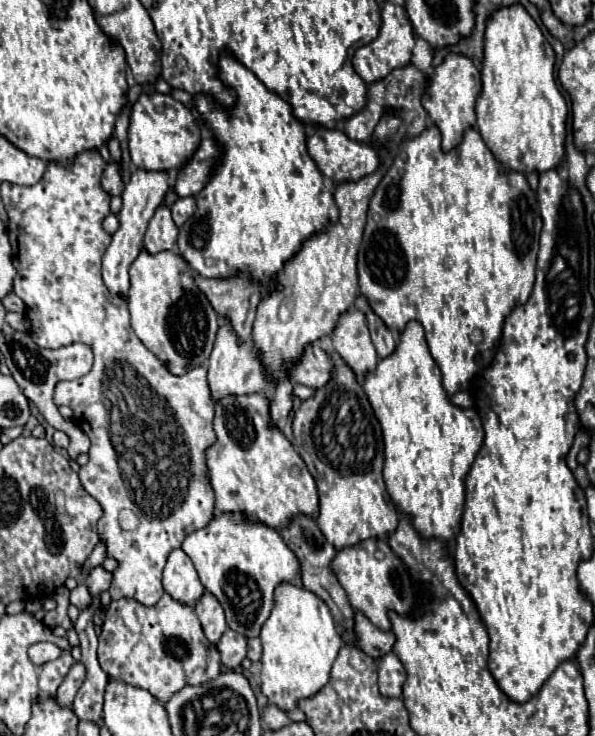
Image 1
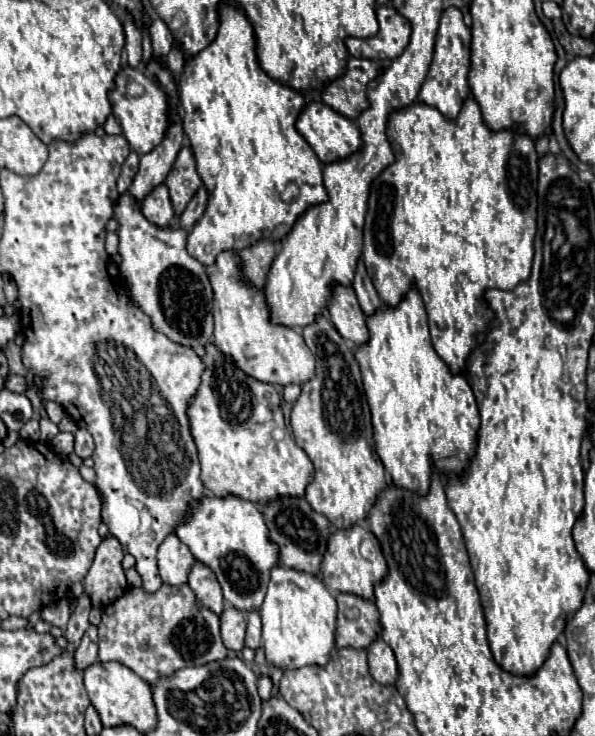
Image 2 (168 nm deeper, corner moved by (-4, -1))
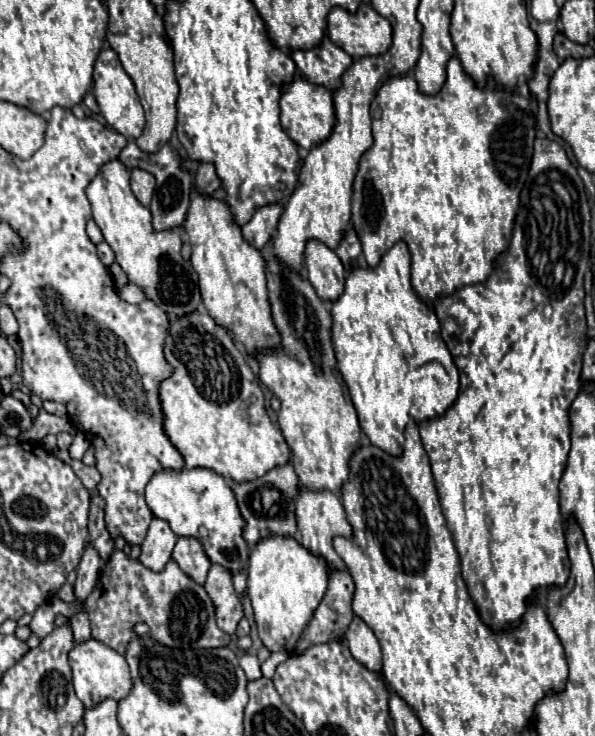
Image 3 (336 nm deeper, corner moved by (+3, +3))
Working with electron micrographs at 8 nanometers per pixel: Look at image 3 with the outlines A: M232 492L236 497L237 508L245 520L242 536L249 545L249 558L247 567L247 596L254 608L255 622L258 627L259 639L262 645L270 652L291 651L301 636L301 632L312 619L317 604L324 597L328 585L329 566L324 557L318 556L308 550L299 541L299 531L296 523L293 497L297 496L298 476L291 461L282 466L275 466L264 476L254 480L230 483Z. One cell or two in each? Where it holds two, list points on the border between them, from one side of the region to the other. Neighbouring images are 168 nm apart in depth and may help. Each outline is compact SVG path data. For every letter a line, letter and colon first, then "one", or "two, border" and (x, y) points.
A: two, border (298, 538), (290, 535), (266, 535), (262, 536), (250, 548)

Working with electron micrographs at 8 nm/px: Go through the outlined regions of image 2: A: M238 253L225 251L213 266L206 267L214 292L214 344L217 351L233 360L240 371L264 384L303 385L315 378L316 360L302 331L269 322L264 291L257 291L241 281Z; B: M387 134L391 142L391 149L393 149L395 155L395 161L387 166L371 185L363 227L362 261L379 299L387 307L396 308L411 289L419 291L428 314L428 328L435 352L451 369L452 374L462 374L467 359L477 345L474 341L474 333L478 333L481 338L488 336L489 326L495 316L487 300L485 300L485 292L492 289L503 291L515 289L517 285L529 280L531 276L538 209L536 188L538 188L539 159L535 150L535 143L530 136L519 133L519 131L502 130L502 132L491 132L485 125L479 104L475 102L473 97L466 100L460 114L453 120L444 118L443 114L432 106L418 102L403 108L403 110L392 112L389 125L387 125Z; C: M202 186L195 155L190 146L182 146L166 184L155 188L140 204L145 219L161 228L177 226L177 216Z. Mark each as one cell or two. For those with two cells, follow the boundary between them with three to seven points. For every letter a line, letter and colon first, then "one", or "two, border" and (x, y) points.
A: one
B: one
C: two, border (166, 184), (172, 208), (177, 215)

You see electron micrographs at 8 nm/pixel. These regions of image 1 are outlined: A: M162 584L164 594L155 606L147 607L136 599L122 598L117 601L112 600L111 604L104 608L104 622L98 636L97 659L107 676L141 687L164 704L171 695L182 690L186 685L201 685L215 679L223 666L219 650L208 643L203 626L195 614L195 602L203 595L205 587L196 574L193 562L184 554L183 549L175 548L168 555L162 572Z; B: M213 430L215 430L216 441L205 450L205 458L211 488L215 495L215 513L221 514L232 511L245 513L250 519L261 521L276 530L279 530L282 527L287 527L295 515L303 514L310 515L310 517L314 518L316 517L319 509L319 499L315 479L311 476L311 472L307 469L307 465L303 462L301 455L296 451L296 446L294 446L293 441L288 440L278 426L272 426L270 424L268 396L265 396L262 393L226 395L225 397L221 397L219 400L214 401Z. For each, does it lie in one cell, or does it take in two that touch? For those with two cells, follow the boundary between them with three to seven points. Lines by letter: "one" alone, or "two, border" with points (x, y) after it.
A: two, border (164, 592), (166, 591), (173, 598), (193, 606)
B: one

